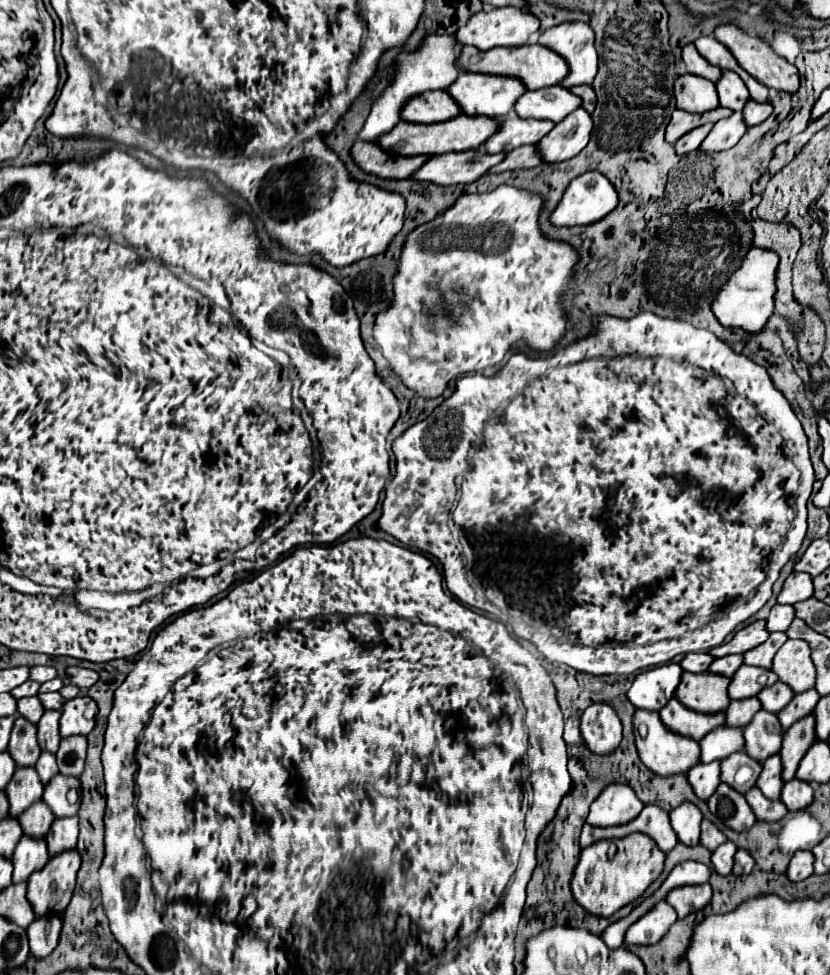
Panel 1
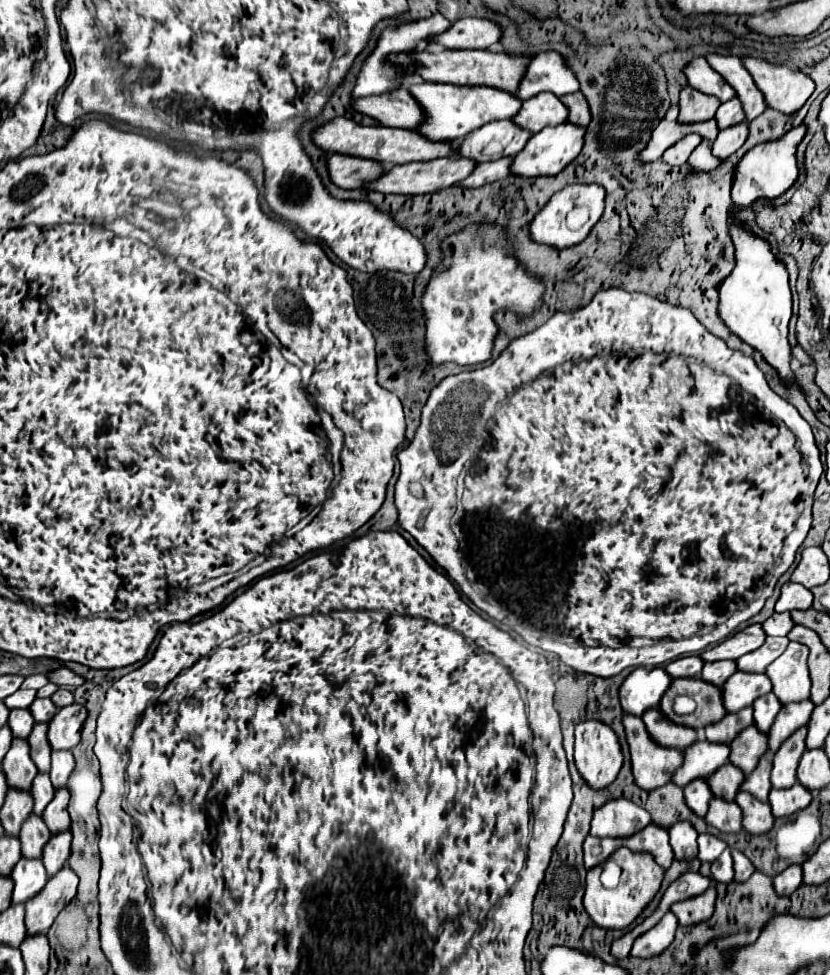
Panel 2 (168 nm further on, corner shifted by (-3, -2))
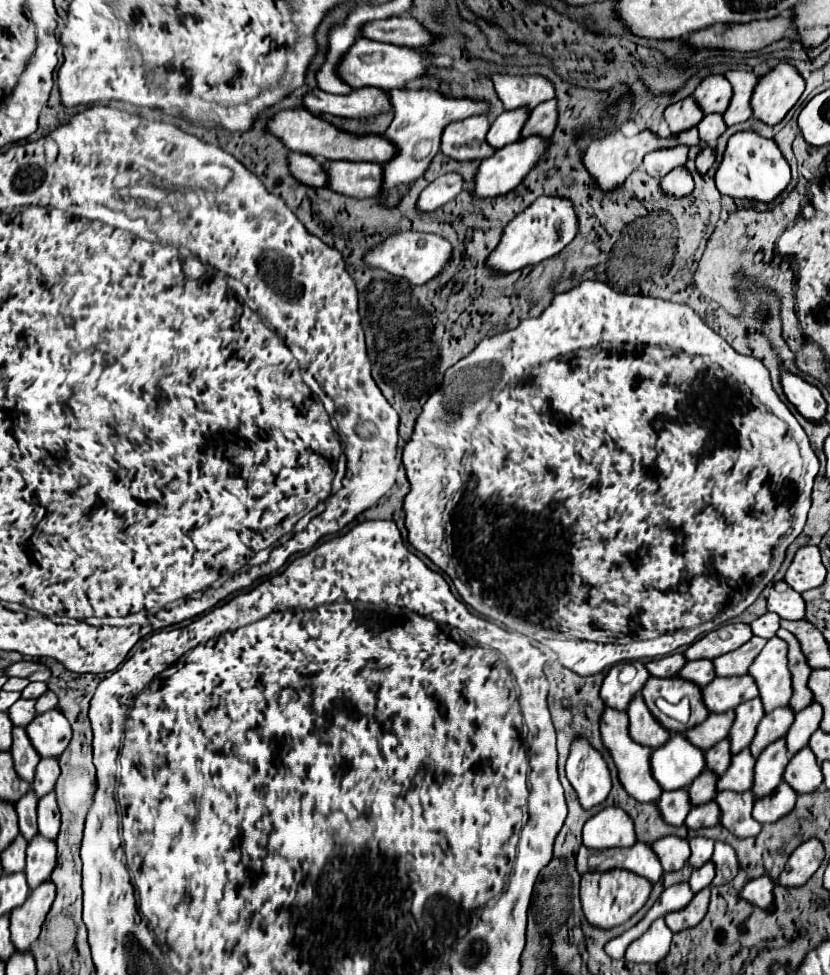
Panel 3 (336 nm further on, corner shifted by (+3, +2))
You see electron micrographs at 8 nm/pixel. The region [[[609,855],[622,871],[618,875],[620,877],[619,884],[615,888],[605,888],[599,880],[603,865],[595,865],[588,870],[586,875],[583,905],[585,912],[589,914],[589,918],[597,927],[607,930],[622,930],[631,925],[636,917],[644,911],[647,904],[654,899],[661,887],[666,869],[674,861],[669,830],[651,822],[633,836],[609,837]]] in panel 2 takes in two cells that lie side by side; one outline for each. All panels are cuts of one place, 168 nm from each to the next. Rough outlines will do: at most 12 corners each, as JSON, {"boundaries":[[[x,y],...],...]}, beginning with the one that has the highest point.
{"boundaries":[[[648,823],[633,836],[609,837],[620,847],[648,852],[667,869],[674,861],[669,830]],[[616,849],[622,872],[605,888],[589,869],[583,905],[593,924],[623,929],[644,911],[666,869],[648,852]]]}

